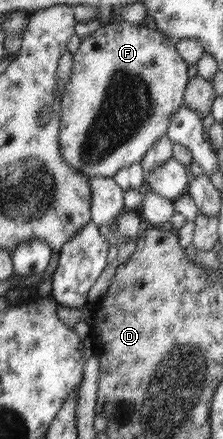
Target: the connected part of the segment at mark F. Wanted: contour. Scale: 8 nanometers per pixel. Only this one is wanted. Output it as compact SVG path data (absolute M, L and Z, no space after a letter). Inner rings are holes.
M120 20L120 22L110 22L104 24L102 27L94 30L91 35L86 35L81 41L81 47L73 55L73 66L70 78L66 80L64 89L60 99L61 105L61 133L60 142L62 149L62 156L65 157L66 162L76 170L86 174L88 178L93 179L98 177L113 177L121 171L122 168L137 164L142 161L146 151L160 139L166 136L169 131L170 117L178 112L178 109L185 105L185 89L189 85L190 75L188 75L188 65L180 59L181 55L176 53L177 45L170 43L168 36L162 35L161 31L154 31L154 29L147 28L143 24L136 22L128 22Z

